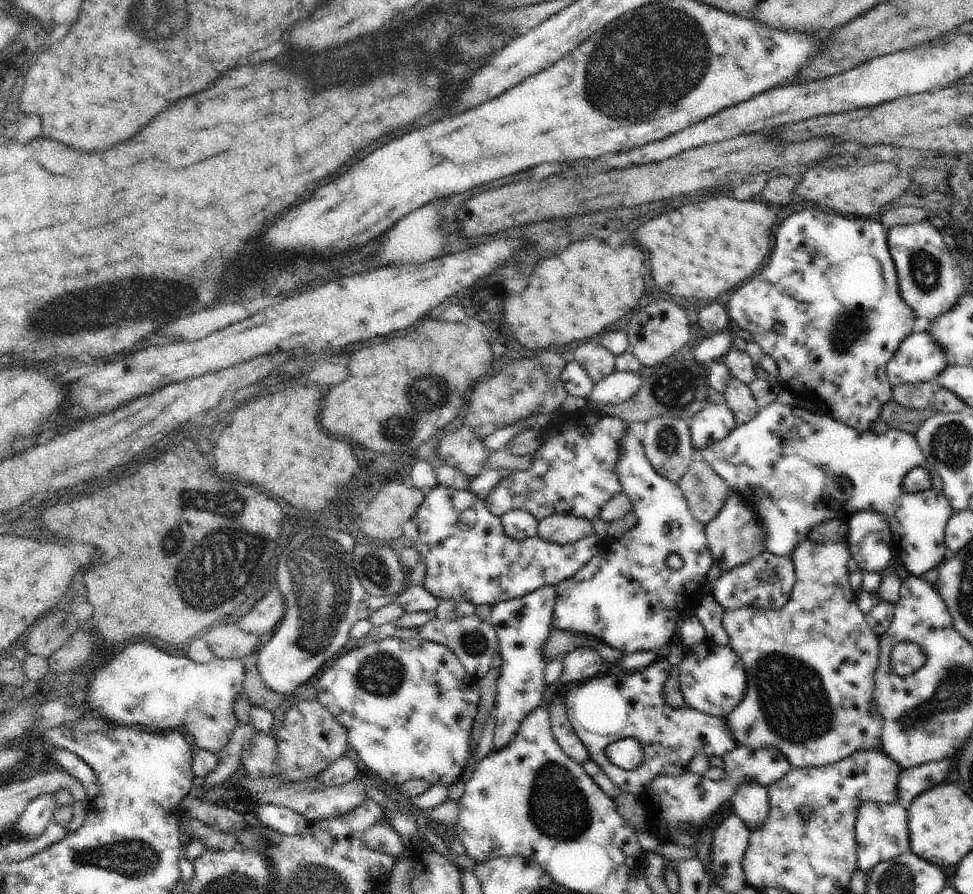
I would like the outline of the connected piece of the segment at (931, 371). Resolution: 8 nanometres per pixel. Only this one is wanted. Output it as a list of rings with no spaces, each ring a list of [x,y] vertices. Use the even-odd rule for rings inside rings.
[[[911,332],[885,366],[891,388],[897,388],[905,384],[933,382],[949,366],[949,358],[929,332]]]

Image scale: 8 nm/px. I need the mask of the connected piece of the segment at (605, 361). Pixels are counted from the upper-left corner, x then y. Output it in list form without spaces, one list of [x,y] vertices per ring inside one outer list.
[[[597,340],[581,344],[577,350],[573,350],[573,354],[573,362],[579,362],[595,384],[615,372],[615,356]]]

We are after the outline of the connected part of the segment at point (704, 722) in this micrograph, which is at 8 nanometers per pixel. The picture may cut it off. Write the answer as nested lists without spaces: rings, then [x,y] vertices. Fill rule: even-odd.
[[[661,658],[647,666],[643,672],[609,674],[603,678],[589,678],[581,684],[571,684],[561,690],[561,700],[565,704],[565,714],[581,738],[583,746],[605,776],[621,788],[625,794],[635,794],[637,798],[645,794],[649,782],[659,776],[679,778],[687,772],[689,762],[695,754],[705,754],[709,758],[721,758],[723,754],[737,748],[723,718],[713,718],[691,708],[669,708],[661,696],[661,686],[669,676],[671,664]],[[623,738],[637,738],[643,746],[643,764],[635,770],[623,770],[609,762],[605,748]]]

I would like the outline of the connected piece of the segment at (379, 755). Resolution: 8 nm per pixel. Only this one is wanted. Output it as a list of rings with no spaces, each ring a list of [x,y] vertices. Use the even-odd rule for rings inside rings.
[[[383,638],[379,642],[367,642],[361,648],[349,646],[329,662],[329,670],[321,674],[313,688],[317,690],[317,700],[347,730],[349,754],[393,790],[409,780],[453,786],[461,778],[467,766],[471,726],[477,718],[481,688],[479,680],[467,674],[447,646],[401,638]]]

